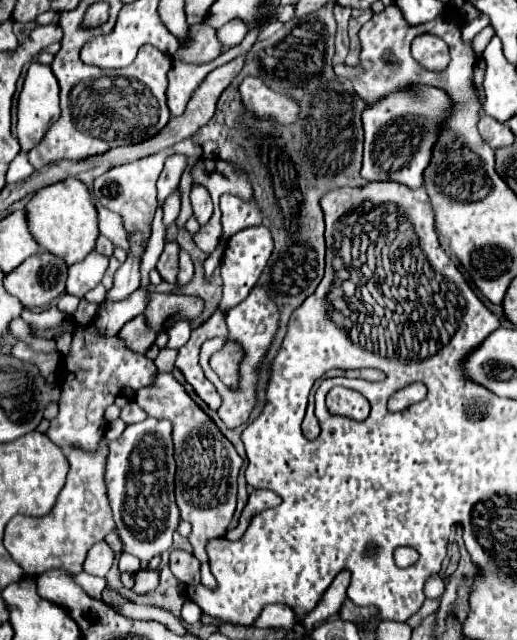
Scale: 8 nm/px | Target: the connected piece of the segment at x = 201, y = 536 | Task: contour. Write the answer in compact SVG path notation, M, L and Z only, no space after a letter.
M159 373L153 387L139 389L135 393L139 407L147 411L149 417L165 417L172 422L174 458L177 464L175 475L175 497L183 521L189 521L193 531L189 533L189 543L193 555L205 563L207 541L215 537L225 537L227 527L235 513L237 501L237 473L243 459L235 451L229 439L217 429L217 425L197 407L197 403L185 393L183 385L175 381L171 373Z

